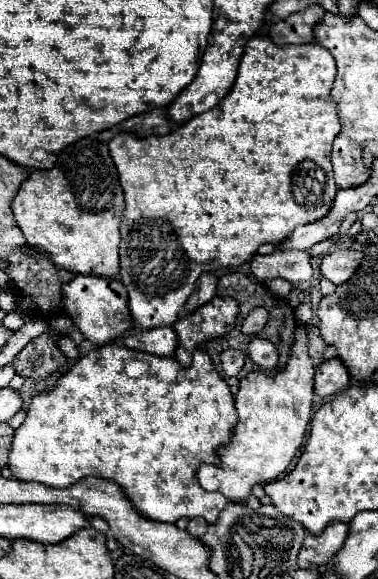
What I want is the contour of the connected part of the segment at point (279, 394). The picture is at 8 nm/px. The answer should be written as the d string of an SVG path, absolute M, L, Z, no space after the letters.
M296 323L296 337L292 341L292 353L282 371L276 375L268 375L262 371L252 371L244 379L240 379L240 389L234 397L236 401L236 411L238 411L238 425L232 437L232 443L228 443L222 451L222 465L224 467L214 467L214 465L200 465L198 469L198 483L206 491L218 491L230 501L244 501L250 497L250 489L254 483L266 483L270 479L276 479L280 473L284 473L294 459L296 451L304 443L304 435L310 423L310 413L312 413L312 377L314 377L314 363L308 355L308 333L304 323Z

